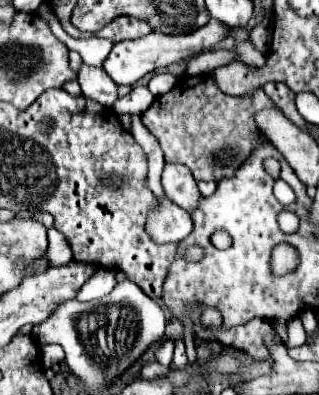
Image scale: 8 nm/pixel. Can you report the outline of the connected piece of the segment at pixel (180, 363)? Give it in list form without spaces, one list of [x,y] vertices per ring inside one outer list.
[[[175,339],[175,355],[173,355],[173,367],[177,369],[183,369],[187,367],[189,361],[187,361],[187,355],[185,355],[185,345],[183,345],[183,339]]]

